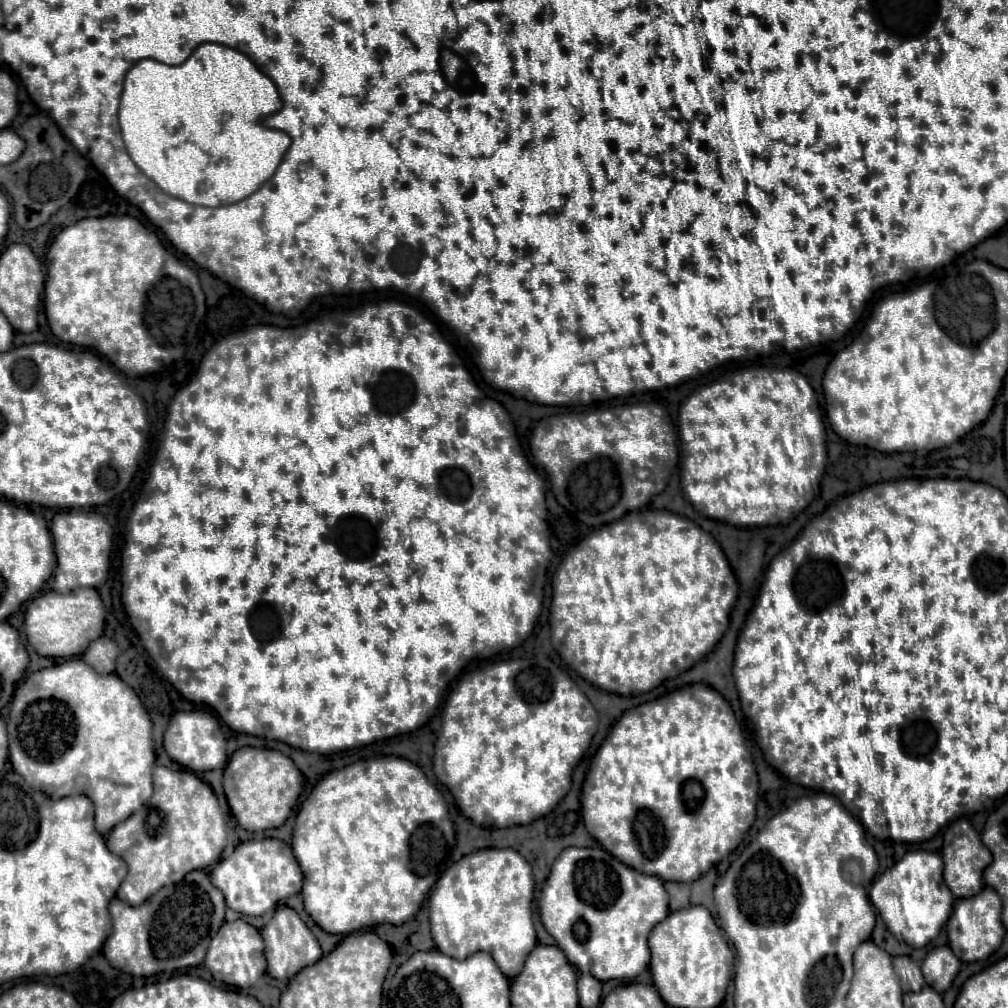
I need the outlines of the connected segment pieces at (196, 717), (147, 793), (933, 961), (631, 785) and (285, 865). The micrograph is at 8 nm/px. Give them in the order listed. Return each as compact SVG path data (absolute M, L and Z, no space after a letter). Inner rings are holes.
M179 711L171 717L169 727L165 731L165 751L167 755L177 761L179 765L191 769L193 773L223 769L227 765L227 751L225 751L225 737L219 729L219 721L207 711Z
M69 659L69 661L63 661L63 663L57 663L53 667L47 667L47 669L41 669L37 673L33 673L27 681L23 681L17 687L17 691L13 695L13 701L11 701L7 733L9 733L9 739L11 739L11 763L13 763L13 769L33 789L43 791L51 799L61 799L61 797L67 797L67 795L87 795L95 803L95 829L101 835L107 835L117 823L121 823L129 815L133 815L153 793L151 773L153 773L153 767L155 767L155 749L153 749L151 719L149 719L145 707L141 705L141 701L135 695L135 691L131 691L131 687L127 683L123 683L115 673L111 673L111 675L99 675L93 667L87 667L87 663L83 659Z
M947 945L933 949L921 963L921 971L927 985L933 989L943 989L937 993L945 993L945 989L951 987L955 975L959 973L959 967L961 961L953 955L953 951Z
M695 683L695 685L683 687L679 691L673 691L665 697L659 697L657 701L643 703L643 705L623 713L623 717L613 725L609 737L605 739L605 743L599 747L597 755L591 761L591 769L589 769L585 783L583 783L581 807L583 807L583 821L585 821L587 831L599 841L599 845L605 851L615 855L621 863L625 863L627 867L631 867L635 871L655 875L663 881L691 883L691 881L701 879L713 865L717 865L721 859L725 859L731 851L735 851L743 843L749 827L755 821L757 789L759 789L759 779L757 779L757 773L755 773L755 767L751 761L751 753L745 747L745 739L743 739L741 727L735 719L731 705L713 687L703 685L703 683ZM747 771L751 771L751 783L755 783L755 795L747 795L747 779L743 779L743 775L747 775Z
M261 839L241 843L231 857L223 859L211 871L211 883L225 895L225 903L229 909L243 915L265 915L279 901L289 899L301 891L303 873L295 863L293 851L287 843L279 839Z

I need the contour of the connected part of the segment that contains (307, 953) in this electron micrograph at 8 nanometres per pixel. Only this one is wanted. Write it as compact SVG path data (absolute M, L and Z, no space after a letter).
M277 907L273 919L261 929L261 937L265 941L265 957L267 957L267 973L275 979L291 979L303 967L309 967L321 959L321 947L309 927L301 921L301 917L291 907Z

